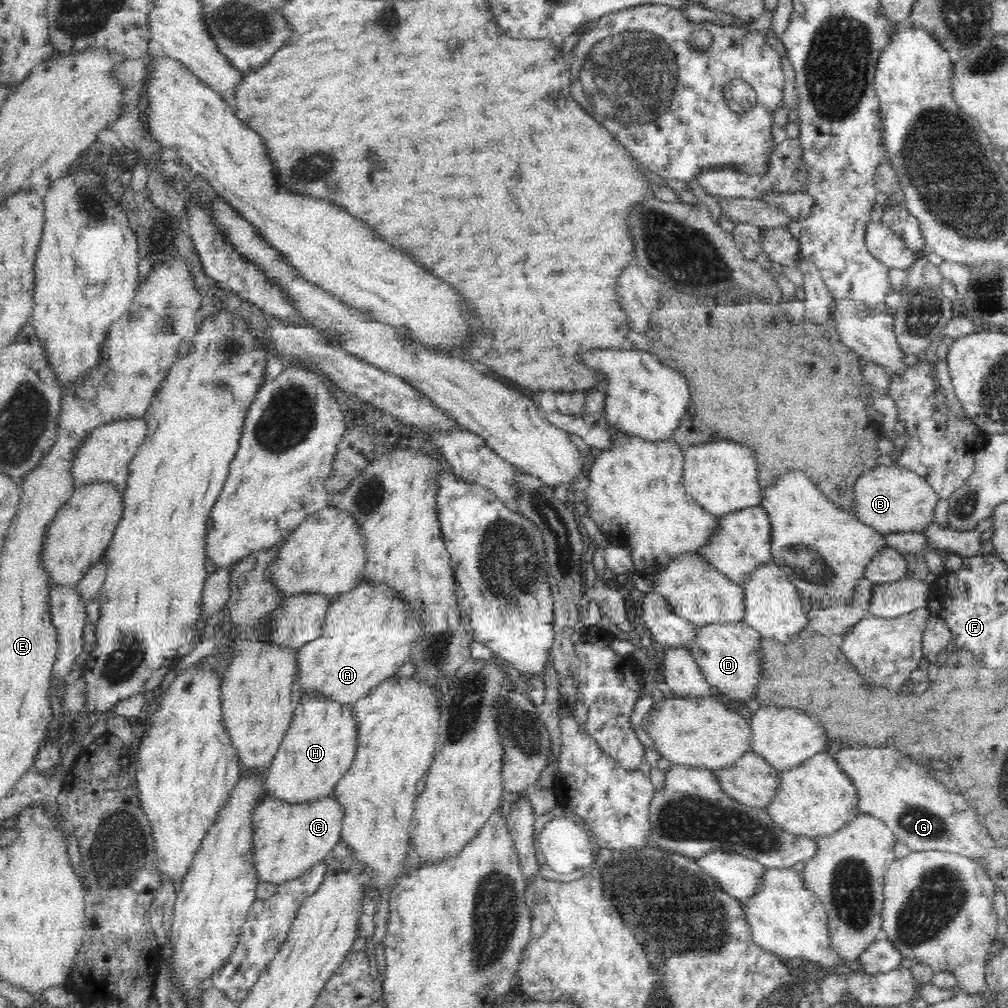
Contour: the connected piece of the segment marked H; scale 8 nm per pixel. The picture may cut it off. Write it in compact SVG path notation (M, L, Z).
M320 691L304 694L295 711L292 724L288 727L277 753L268 766L267 794L274 795L286 802L301 803L334 792L336 782L350 770L352 760L356 756L357 746L358 720L354 716L352 705L330 699Z

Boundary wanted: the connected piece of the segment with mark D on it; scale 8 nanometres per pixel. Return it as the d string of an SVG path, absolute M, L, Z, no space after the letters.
M744 621L736 624L698 627L698 639L691 656L700 666L706 681L719 688L732 700L756 700L758 689L765 680L765 662L762 633Z

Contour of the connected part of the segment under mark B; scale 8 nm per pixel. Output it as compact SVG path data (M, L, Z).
M892 464L870 470L854 484L856 509L853 511L860 521L868 523L884 533L924 532L934 522L934 512L940 502L938 491L923 475L906 467Z

